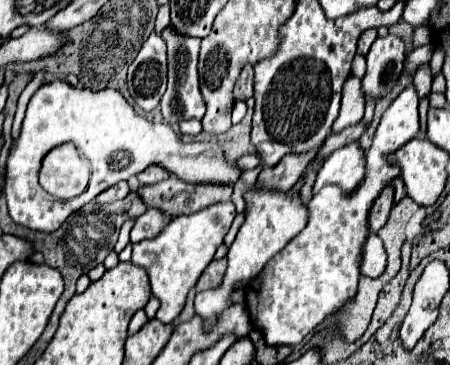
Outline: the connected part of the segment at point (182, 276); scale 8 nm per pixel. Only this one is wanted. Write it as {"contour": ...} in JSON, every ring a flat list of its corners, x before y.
{"contour":[[218,202,190,216,176,216,164,228,164,232,152,240,142,240,134,244,132,264,142,266,148,272,152,296,160,300,156,318,162,322,174,322,186,304,186,296,192,286,196,286,200,274,214,258,218,246,224,242,224,236,236,216,232,202]]}

